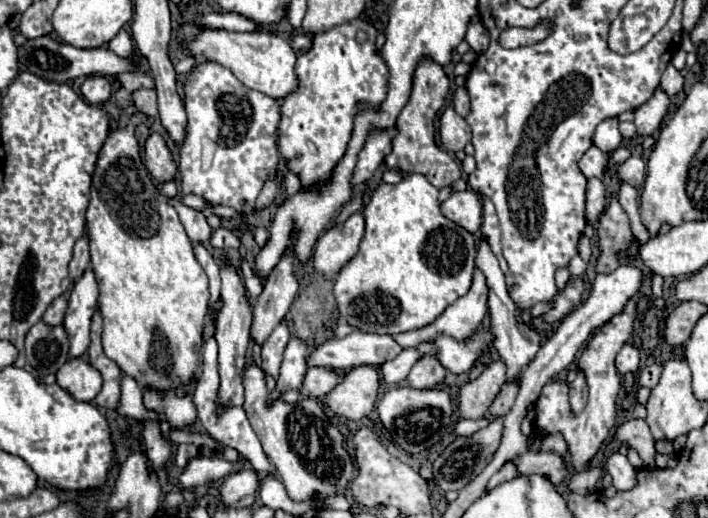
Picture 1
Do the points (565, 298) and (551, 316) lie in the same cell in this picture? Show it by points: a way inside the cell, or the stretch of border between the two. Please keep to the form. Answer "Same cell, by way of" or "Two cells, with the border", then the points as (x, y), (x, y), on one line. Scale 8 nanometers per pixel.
Same cell, by way of (561, 309)

